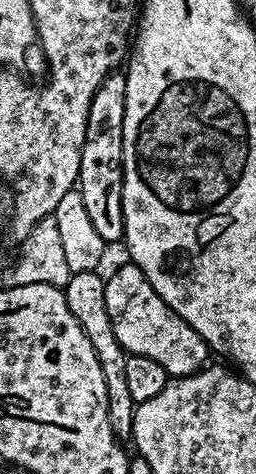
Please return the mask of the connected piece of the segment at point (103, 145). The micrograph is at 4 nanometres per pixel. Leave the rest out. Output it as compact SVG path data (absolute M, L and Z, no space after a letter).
M120 72L108 75L95 93L90 104L87 138L84 141L78 189L82 194L86 212L92 225L105 244L119 243L124 236L122 216L123 143L121 128L117 121L110 123L110 112L122 114L125 110L126 76Z

